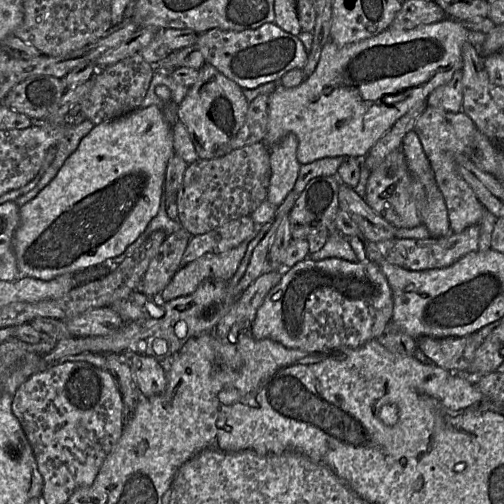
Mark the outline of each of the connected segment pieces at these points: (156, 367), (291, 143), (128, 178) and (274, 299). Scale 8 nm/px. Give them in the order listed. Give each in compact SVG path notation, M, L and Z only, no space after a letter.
M124 353L136 381L140 397L162 394L167 387L165 364L154 357Z
M289 133L278 143L269 148L271 177L266 200L278 207L295 186L298 177L300 164L296 158L298 146L297 137Z
M154 105L148 106L146 108L138 108L135 111L126 114L124 116L121 116L117 119L106 121L101 124L95 125L94 128L87 134L79 143L79 146L77 149L67 158L67 160L64 162L63 166L57 173L57 175L54 177L54 179L45 186L36 197L34 197L32 200L30 200L27 204L25 204L23 207L20 208L20 222L19 226L15 232L14 239L13 239L13 250L16 256L17 261L17 267L19 271L19 277L32 277L43 281L51 280L57 276L63 275L63 274L76 274L78 272L82 272L88 268L94 267L94 266L108 266L109 262L114 259L115 257L121 255L126 248L131 245L136 239L145 231L147 225L149 222L157 215L159 208L160 208L160 202L163 194L163 185L165 180L165 174L168 162L170 159L174 156L174 144L173 144L173 134L172 134L172 127L165 119L162 112Z
M339 258L320 261L302 260L289 269L284 269L280 282L265 297L251 324L254 339L271 339L286 348L320 353L340 347L358 348L371 339L376 339L391 321L393 298L387 278L372 262L352 263Z

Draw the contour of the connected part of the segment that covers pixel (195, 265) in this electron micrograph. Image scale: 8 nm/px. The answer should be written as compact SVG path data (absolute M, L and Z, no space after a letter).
M253 236L226 252L208 253L185 267L180 267L159 294L158 301L166 303L175 298L192 294L206 279L215 278L229 281L235 275L252 239Z

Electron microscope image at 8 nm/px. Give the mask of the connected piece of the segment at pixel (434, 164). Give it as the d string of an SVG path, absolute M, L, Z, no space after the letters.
M426 105L415 121L413 131L421 142L436 184L443 195L448 211L450 233L459 234L468 227L478 224L485 209L470 186L459 175L454 161L456 154L465 153L469 157L469 150L477 131L472 120L462 111L452 113Z

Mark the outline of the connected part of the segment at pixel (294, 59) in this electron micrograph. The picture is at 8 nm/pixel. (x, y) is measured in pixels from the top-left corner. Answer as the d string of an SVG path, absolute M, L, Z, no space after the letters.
M266 23L257 29L243 31L213 28L200 34L195 45L206 63L215 67L242 89L254 89L275 82L292 69L302 69L308 57L299 38L274 23Z

